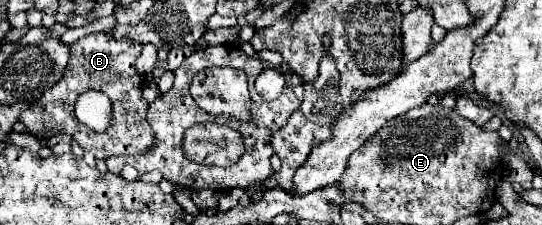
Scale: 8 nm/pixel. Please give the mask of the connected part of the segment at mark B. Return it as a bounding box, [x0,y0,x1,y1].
[19,33,155,159]

